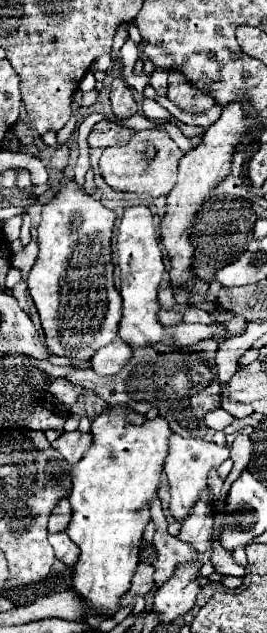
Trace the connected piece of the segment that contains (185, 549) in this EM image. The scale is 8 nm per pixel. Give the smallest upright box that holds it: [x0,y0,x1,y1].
[151,499,197,589]

